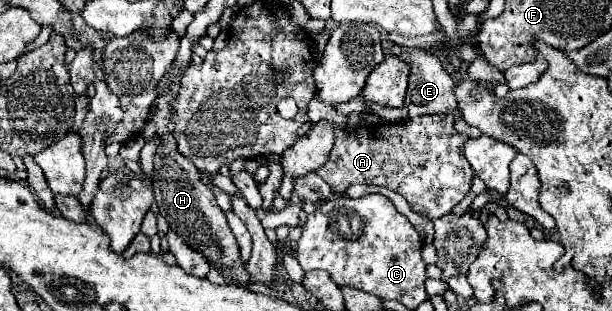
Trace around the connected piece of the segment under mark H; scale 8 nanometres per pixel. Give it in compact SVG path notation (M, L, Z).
M174 61L170 69L164 73L164 77L158 81L158 89L156 89L158 97L154 99L150 107L150 121L156 127L156 137L162 139L162 145L158 145L156 155L154 155L154 177L152 177L156 207L166 217L172 231L176 231L190 247L198 249L216 269L222 271L224 277L240 281L240 283L250 283L244 271L244 263L242 259L238 259L238 245L234 243L234 235L230 235L224 211L216 205L214 193L206 185L204 175L194 167L190 159L182 157L182 153L176 147L174 109L170 103L174 103L178 95L180 77L182 77L182 71L178 69Z

